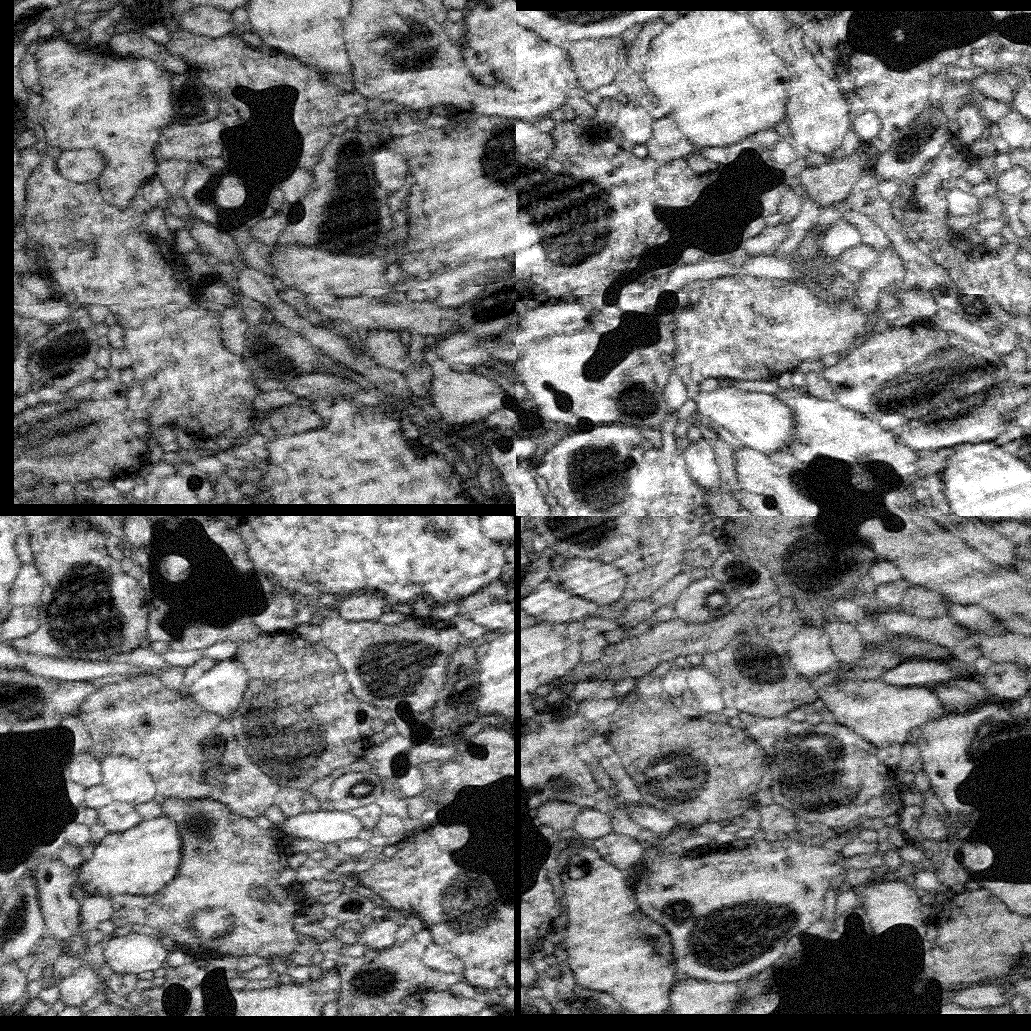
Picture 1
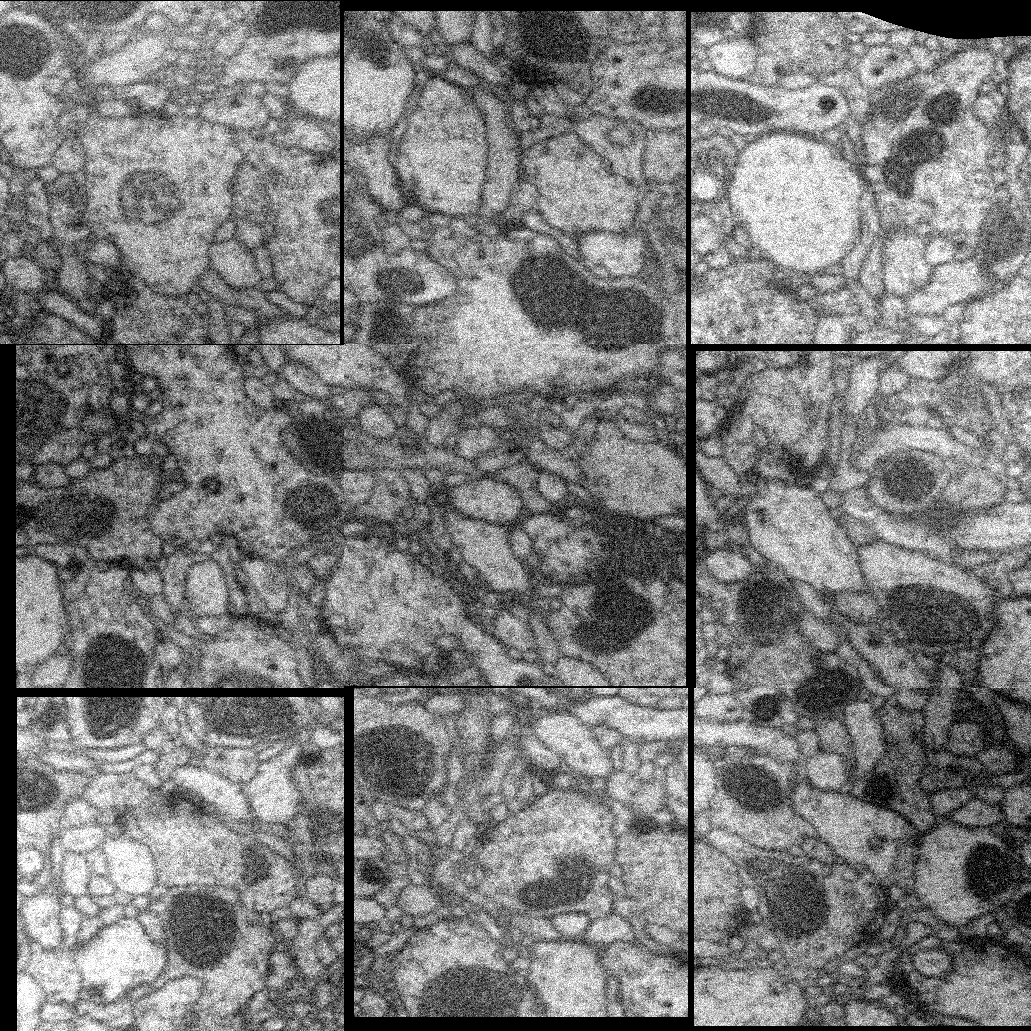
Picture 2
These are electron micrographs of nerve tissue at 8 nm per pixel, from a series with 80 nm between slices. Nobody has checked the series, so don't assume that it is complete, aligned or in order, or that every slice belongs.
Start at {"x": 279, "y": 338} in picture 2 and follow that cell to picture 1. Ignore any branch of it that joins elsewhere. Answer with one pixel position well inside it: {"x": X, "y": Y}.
{"x": 322, "y": 275}

